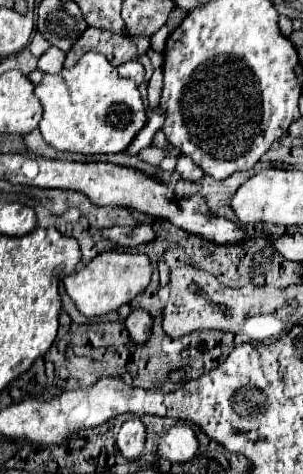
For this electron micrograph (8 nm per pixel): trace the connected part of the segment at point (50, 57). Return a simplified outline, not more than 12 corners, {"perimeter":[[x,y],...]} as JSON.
{"perimeter":[[49,46],[41,54],[37,68],[45,74],[63,68],[65,52]]}

